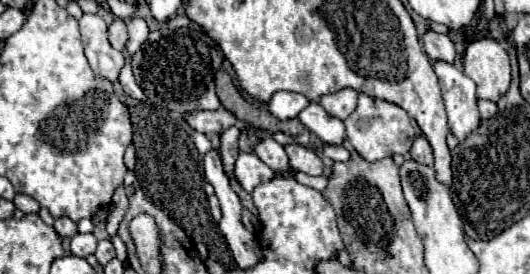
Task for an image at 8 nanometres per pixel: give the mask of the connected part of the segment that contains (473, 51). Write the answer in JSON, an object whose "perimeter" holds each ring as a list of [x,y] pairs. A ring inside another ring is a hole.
{"perimeter":[[[492,38],[468,44],[464,52],[464,74],[476,82],[476,96],[498,102],[510,86],[508,52]]]}

